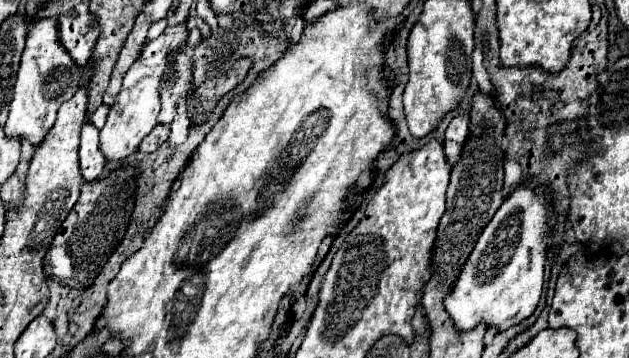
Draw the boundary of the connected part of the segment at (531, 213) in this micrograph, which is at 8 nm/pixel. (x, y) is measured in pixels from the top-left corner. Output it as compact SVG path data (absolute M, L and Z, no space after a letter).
M519 186L501 204L481 232L455 288L445 296L443 304L457 330L473 330L485 324L503 332L521 324L535 312L543 290L543 266L551 222L549 200L543 198L539 188Z

